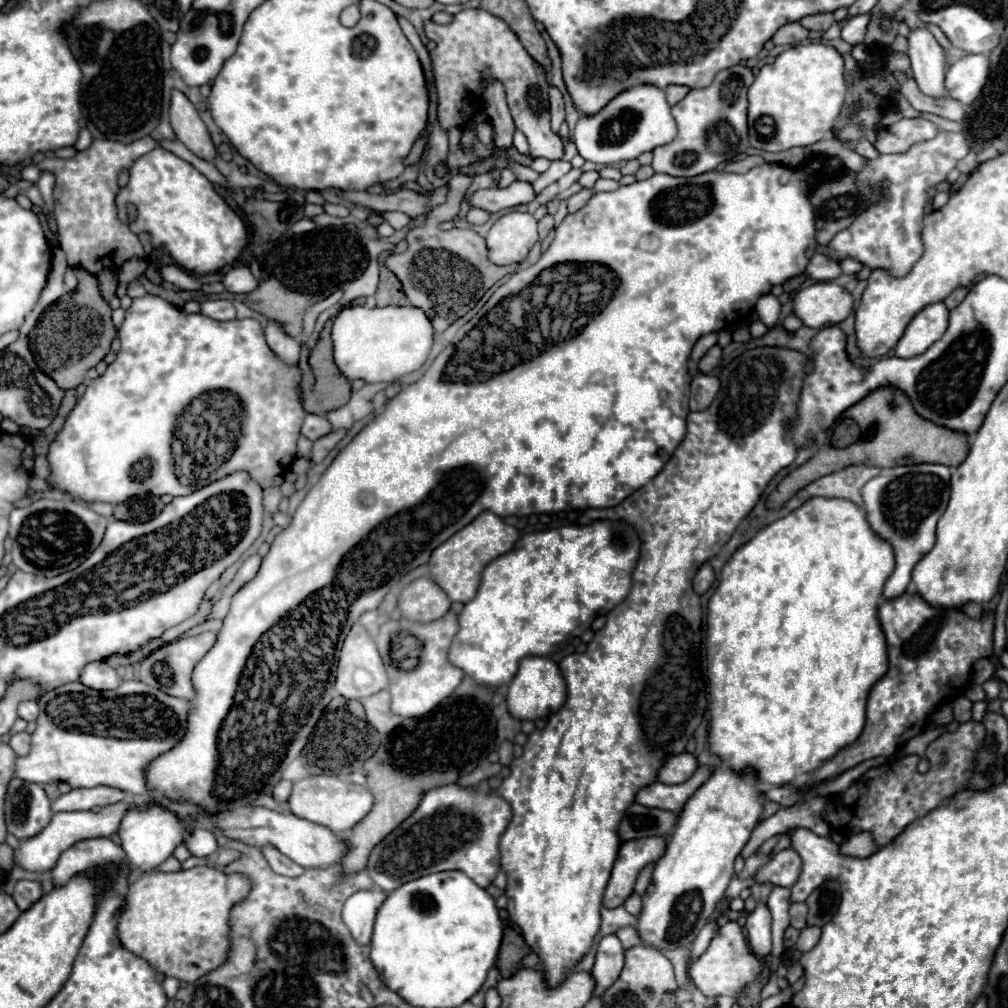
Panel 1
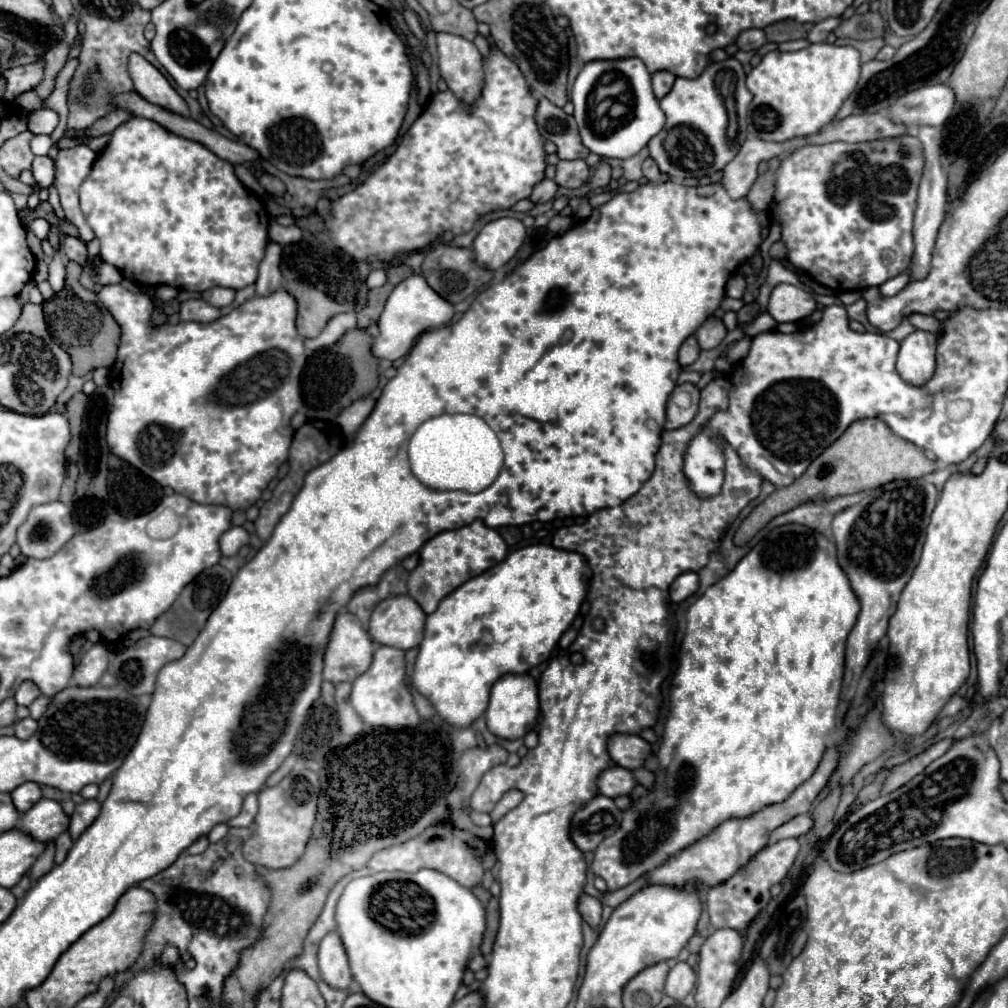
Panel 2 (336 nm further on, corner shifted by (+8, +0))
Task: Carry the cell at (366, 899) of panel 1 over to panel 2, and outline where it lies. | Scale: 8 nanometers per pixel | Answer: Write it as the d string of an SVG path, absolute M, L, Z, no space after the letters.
M336 931L328 933L320 943L318 969L320 969L320 977L324 979L324 983L328 983L332 989L346 991L352 985L348 957Z

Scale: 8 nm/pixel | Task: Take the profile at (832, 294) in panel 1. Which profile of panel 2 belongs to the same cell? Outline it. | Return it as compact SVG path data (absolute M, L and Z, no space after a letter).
M782 283L778 287L774 287L772 295L770 295L770 303L768 303L768 313L778 321L778 323L786 323L786 321L800 321L808 315L812 315L812 311L816 309L816 301L810 293L806 293L800 287Z

